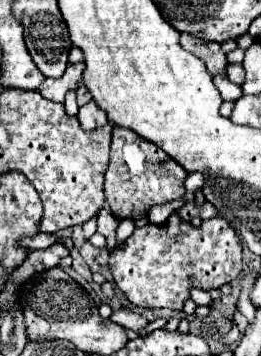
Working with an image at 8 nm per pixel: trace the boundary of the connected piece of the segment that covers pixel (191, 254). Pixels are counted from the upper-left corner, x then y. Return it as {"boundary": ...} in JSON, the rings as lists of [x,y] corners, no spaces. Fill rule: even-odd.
{"boundary":[[[171,214],[171,218],[157,226],[147,224],[143,228],[135,228],[135,232],[109,256],[109,270],[115,278],[115,284],[123,290],[127,300],[141,308],[171,308],[181,312],[183,304],[189,300],[189,290],[211,290],[221,288],[223,284],[235,280],[243,272],[243,244],[241,238],[235,234],[235,230],[229,226],[229,222],[221,216],[203,220],[199,228],[195,228],[191,222],[179,218],[179,214]]]}

